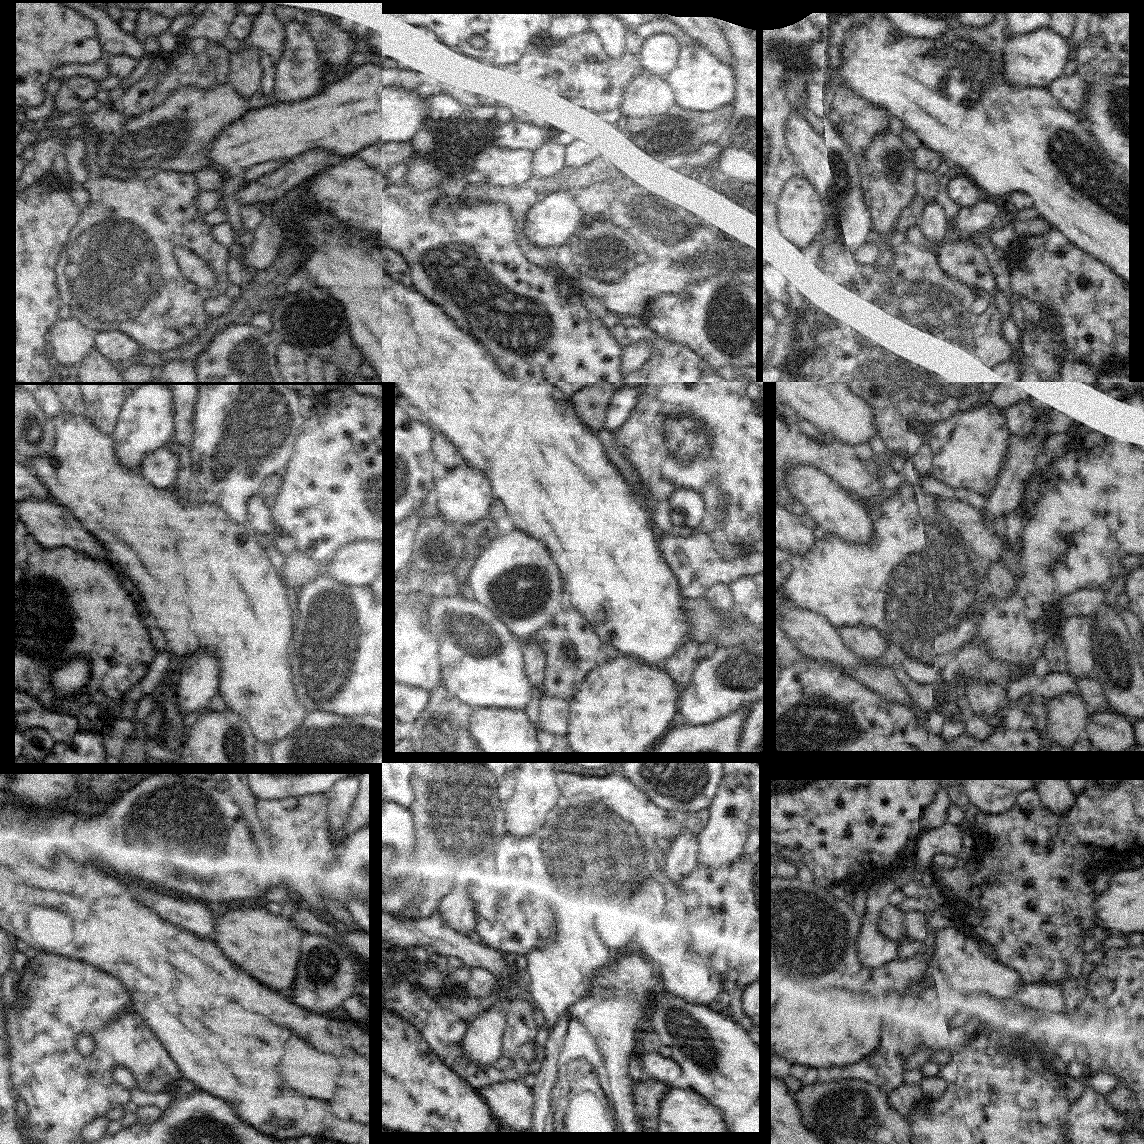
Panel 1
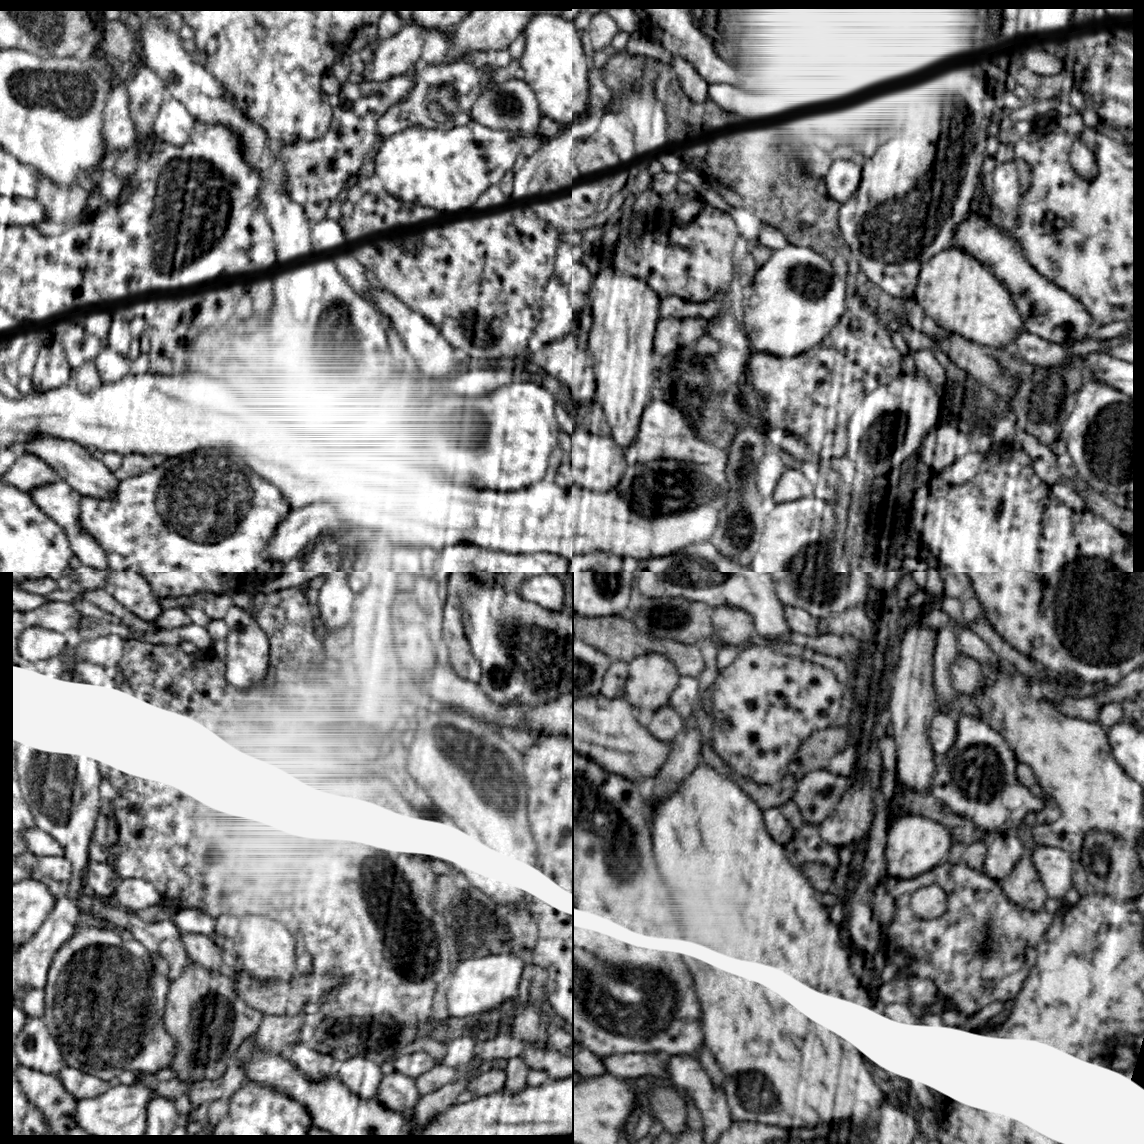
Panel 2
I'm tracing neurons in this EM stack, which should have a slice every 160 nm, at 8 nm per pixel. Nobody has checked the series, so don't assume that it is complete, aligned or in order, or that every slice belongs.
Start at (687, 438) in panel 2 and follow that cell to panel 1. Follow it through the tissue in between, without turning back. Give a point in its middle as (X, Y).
(508, 738)

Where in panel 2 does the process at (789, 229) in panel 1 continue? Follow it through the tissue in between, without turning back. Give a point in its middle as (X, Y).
(268, 948)

